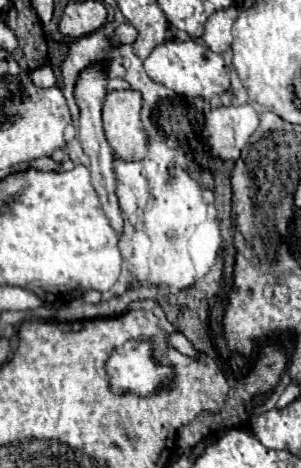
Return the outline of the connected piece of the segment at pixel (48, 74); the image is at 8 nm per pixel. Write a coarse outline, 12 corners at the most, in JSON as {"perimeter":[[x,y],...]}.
{"perimeter":[[50,66],[30,72],[30,80],[40,88],[56,84]]}

